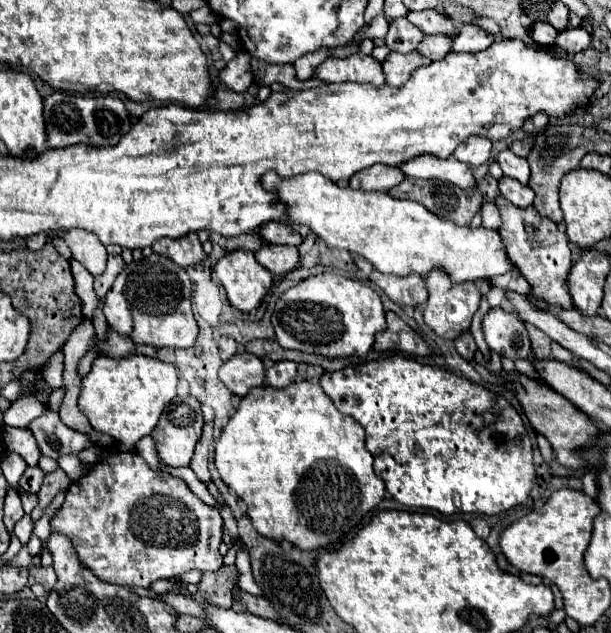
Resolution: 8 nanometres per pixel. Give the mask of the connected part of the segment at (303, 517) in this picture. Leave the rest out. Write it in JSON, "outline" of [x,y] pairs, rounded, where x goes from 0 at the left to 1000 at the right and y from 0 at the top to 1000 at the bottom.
{"outline":[[[481,602],[471,611],[452,615],[442,608],[429,608],[429,611],[416,611],[390,640],[386,652],[380,656],[380,662],[373,665],[373,671],[363,678],[360,694],[354,697],[354,709],[350,709],[350,735],[363,754],[363,760],[403,795],[406,801],[406,817],[412,820],[419,839],[439,852],[468,852],[481,861],[488,861],[491,867],[527,867],[534,861],[550,858],[553,852],[560,852],[570,839],[589,833],[589,826],[596,823],[596,814],[602,807],[609,807],[619,791],[628,785],[628,760],[622,760],[622,754],[615,754],[612,741],[609,741],[609,719],[602,716],[599,703],[596,703],[596,678],[586,671],[583,662],[566,659],[563,652],[556,652],[543,633],[534,627],[530,615],[524,605],[517,602]]]}

